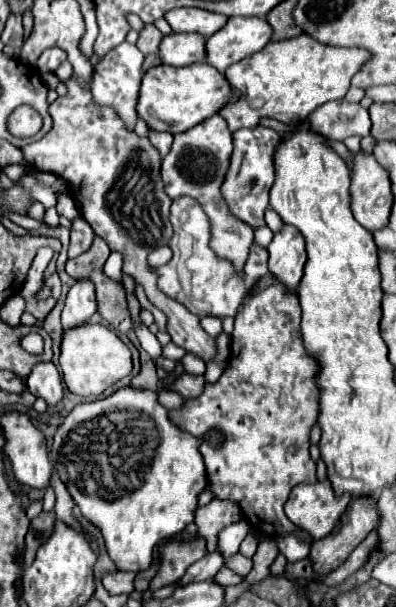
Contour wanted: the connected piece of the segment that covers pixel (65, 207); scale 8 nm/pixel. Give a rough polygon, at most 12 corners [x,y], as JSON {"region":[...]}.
{"region":[[59,198],[57,210],[69,220],[79,216],[79,204],[73,198]]}

